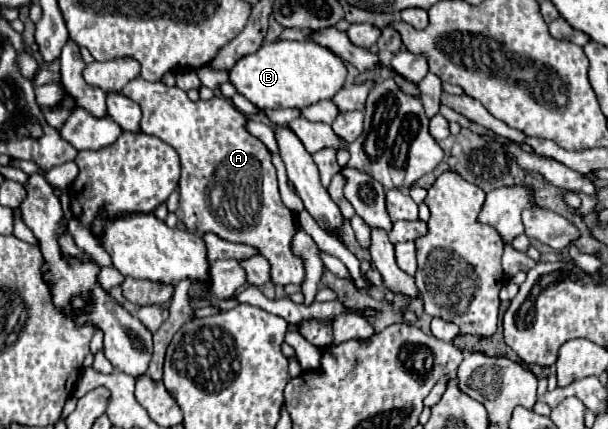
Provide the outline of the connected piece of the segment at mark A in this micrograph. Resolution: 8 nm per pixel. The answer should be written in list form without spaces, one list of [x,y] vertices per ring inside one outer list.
[[[135,78],[125,88],[123,94],[141,106],[141,132],[153,134],[173,146],[181,158],[181,180],[179,180],[179,194],[181,202],[177,208],[177,218],[189,228],[197,232],[213,232],[223,240],[241,242],[259,250],[261,256],[267,258],[271,264],[271,280],[273,284],[303,284],[305,282],[305,262],[293,254],[291,240],[295,236],[295,216],[279,196],[277,174],[271,162],[271,152],[267,146],[247,132],[245,122],[247,118],[229,104],[225,98],[211,98],[207,102],[197,100],[191,102],[187,94],[177,86],[165,86],[163,82],[149,82]]]

